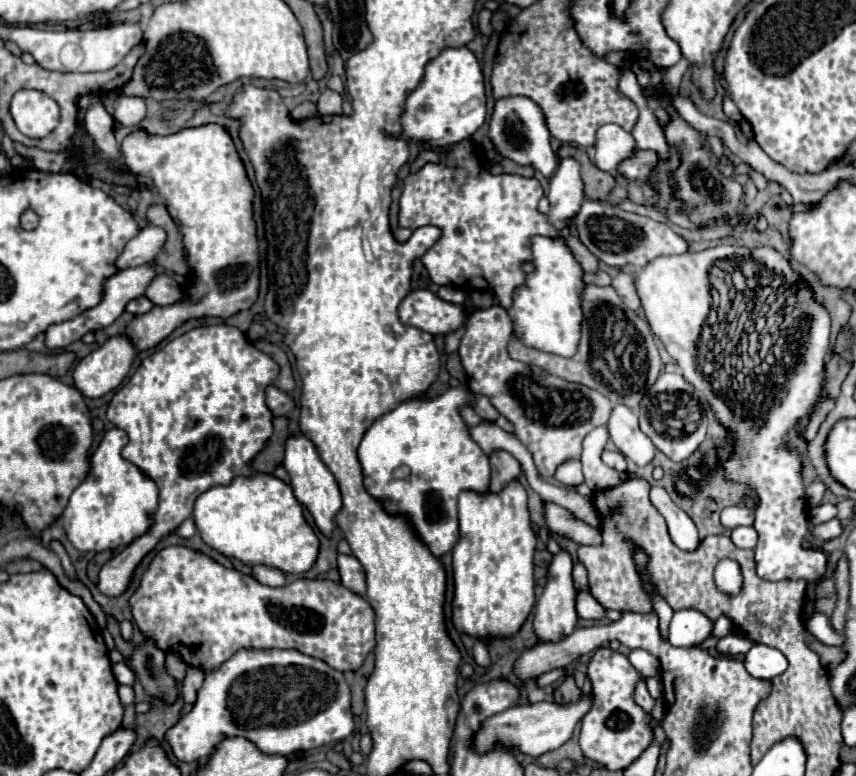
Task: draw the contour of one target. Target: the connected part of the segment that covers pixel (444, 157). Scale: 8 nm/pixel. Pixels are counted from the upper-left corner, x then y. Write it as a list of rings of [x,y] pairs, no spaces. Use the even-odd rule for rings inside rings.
[[[465,139],[453,146],[432,147],[432,145],[424,145],[426,149],[434,149],[440,157],[438,163],[426,163],[416,175],[408,175],[404,179],[404,185],[402,185],[402,197],[400,197],[400,227],[408,227],[408,229],[420,229],[420,227],[426,227],[426,225],[434,225],[442,231],[440,239],[420,257],[420,261],[424,263],[424,267],[428,269],[428,275],[430,279],[436,283],[436,285],[456,285],[460,289],[480,289],[480,291],[488,291],[496,297],[498,305],[502,305],[504,309],[510,309],[512,307],[512,293],[516,293],[516,289],[520,285],[524,285],[524,265],[526,263],[532,263],[532,237],[552,237],[552,225],[548,225],[548,217],[542,215],[538,211],[538,201],[544,197],[544,191],[542,191],[542,185],[538,183],[538,179],[534,177],[520,177],[520,175],[510,175],[510,173],[502,173],[502,175],[492,175],[489,168],[482,167],[484,164],[480,158],[480,155],[470,139]]]

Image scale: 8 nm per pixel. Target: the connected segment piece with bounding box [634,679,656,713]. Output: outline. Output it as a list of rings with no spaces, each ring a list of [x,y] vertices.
[[[644,679],[636,685],[636,691],[634,691],[634,701],[646,711],[646,713],[652,713],[652,709],[654,709],[654,699],[648,695],[648,689],[646,689],[646,683],[644,683]]]

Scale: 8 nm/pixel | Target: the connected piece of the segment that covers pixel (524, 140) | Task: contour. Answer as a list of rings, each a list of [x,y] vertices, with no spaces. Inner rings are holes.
[[[506,97],[496,101],[490,121],[490,139],[502,157],[508,157],[518,165],[532,165],[544,177],[552,177],[558,167],[558,159],[550,147],[550,131],[544,123],[544,115],[540,107],[526,97]]]

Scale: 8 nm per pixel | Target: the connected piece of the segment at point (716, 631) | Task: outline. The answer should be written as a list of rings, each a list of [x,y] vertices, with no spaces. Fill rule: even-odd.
[[[720,617],[716,623],[714,623],[714,627],[712,627],[712,637],[726,637],[728,633],[732,633],[732,623],[730,623],[730,619],[728,617]]]

